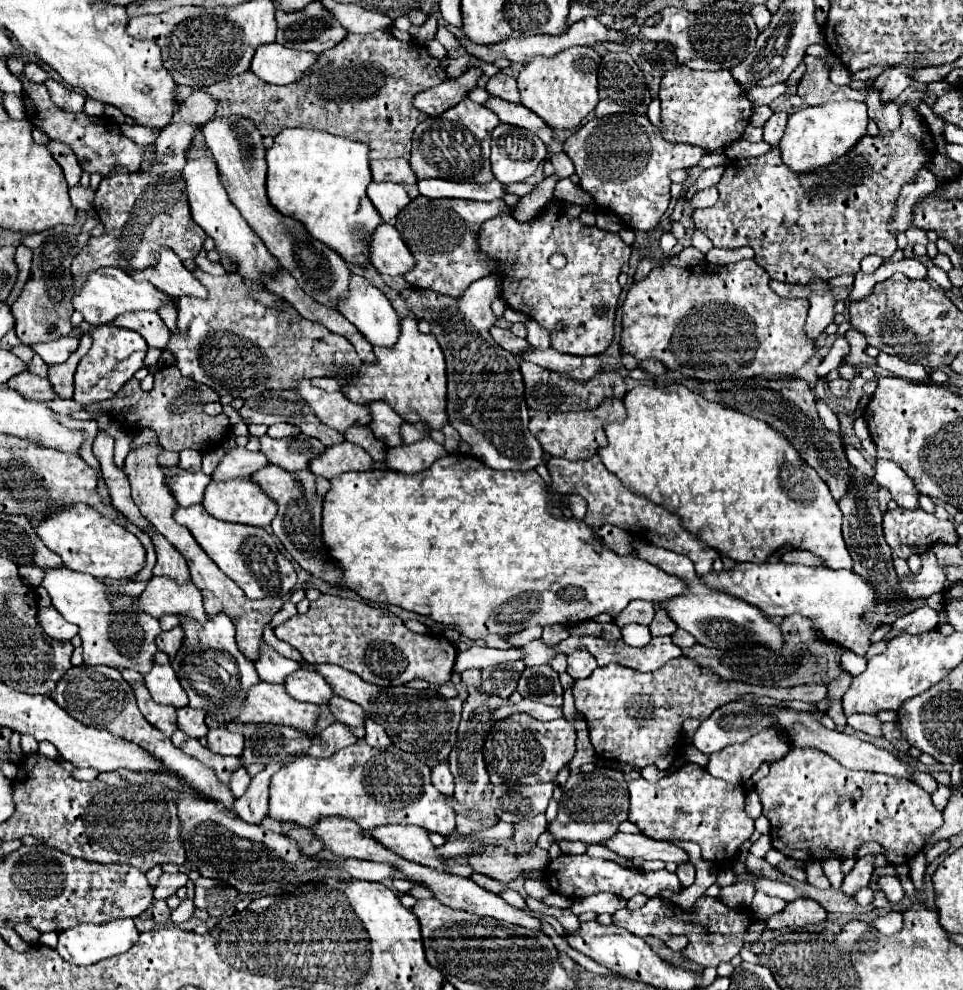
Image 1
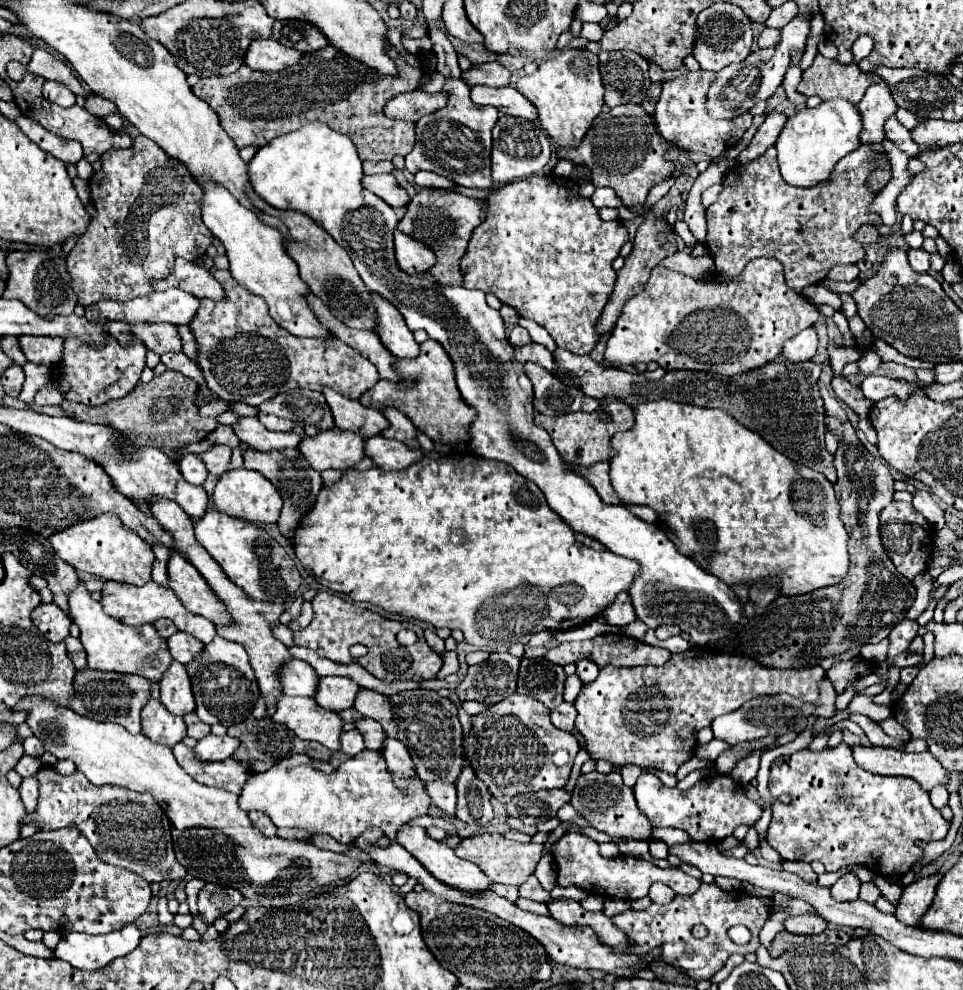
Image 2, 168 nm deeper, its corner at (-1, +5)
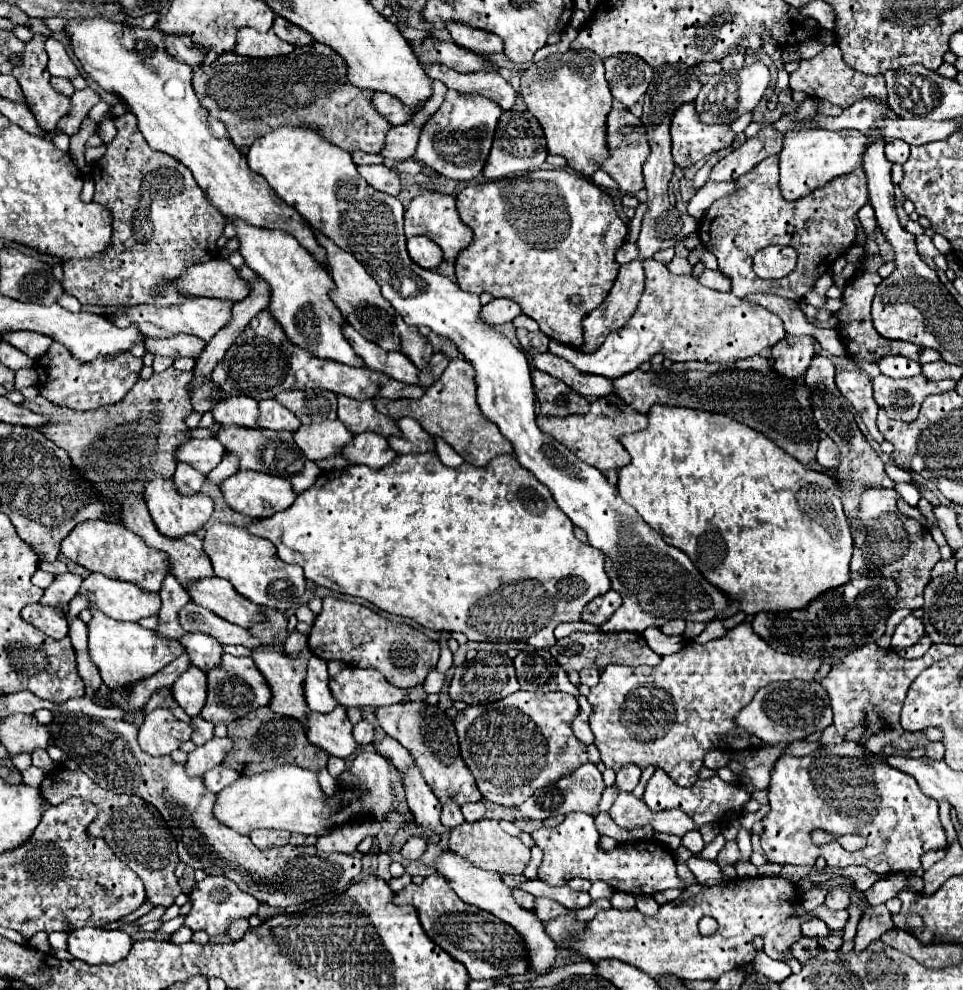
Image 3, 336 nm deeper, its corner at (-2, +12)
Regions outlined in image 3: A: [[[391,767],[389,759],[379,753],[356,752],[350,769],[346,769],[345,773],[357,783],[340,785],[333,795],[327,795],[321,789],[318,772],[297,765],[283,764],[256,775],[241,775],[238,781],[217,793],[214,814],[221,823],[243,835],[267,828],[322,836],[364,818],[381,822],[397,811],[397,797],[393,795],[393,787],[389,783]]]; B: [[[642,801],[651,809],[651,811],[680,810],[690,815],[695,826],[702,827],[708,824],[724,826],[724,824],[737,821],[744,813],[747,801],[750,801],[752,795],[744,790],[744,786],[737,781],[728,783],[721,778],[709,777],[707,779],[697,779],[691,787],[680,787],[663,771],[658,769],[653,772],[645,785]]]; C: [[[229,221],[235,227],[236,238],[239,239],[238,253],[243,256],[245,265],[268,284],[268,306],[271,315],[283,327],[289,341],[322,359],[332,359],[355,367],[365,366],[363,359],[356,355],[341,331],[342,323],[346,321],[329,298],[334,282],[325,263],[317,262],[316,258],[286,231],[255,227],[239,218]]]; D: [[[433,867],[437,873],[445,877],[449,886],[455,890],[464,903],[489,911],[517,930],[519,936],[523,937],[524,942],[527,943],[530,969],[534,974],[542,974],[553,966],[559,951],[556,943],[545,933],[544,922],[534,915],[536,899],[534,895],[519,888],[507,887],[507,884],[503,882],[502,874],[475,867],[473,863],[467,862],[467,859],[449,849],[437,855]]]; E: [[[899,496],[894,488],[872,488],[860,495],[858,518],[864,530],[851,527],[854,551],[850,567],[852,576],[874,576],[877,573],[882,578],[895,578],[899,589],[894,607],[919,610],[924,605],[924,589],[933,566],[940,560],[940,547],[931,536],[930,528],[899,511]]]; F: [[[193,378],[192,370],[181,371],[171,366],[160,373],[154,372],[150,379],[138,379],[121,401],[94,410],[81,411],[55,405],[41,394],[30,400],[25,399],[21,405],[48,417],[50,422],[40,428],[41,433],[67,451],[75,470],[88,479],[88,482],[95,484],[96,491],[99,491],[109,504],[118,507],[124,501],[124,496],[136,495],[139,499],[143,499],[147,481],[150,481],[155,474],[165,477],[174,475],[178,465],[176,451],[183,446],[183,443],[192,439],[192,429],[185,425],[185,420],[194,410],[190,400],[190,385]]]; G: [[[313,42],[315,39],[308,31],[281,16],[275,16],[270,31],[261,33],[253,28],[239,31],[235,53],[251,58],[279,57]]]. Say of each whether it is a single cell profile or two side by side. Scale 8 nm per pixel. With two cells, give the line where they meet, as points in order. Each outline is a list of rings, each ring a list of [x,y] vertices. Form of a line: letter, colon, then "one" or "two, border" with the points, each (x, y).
A: one
B: one
C: one
D: two, border (512, 888), (511, 896), (524, 908), (532, 911)
E: one
F: one
G: two, border (271, 30), (283, 39), (294, 47)

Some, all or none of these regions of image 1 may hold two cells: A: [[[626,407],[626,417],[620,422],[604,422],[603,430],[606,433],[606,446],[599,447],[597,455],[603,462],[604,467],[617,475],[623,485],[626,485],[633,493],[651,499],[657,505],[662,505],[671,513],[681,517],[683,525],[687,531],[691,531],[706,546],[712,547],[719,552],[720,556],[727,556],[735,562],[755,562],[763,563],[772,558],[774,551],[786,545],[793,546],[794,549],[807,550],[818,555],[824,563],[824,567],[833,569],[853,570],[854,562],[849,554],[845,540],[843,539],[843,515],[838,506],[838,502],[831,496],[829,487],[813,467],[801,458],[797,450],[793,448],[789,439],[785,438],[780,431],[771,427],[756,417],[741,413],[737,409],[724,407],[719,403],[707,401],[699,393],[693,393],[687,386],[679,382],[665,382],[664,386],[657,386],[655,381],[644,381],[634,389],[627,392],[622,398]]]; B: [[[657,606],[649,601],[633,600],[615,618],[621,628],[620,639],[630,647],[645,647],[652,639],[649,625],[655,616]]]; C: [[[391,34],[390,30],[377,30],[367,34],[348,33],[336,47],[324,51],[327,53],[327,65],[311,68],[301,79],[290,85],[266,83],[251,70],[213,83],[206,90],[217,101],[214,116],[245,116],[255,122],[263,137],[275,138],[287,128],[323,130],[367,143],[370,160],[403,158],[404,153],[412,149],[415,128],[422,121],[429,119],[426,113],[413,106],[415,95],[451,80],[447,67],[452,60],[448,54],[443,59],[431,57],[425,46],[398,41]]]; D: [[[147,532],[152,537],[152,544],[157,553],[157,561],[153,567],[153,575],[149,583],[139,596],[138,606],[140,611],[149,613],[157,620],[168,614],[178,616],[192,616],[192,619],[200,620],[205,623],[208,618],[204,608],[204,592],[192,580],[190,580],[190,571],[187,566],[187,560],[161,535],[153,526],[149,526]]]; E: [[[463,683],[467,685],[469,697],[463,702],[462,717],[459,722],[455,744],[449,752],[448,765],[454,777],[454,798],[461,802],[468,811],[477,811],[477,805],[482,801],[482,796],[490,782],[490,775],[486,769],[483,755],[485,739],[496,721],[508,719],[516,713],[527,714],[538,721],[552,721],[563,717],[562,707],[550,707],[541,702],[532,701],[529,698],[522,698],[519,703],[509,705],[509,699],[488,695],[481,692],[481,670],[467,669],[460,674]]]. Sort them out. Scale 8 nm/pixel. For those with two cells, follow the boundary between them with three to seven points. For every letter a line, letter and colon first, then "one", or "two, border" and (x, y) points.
A: one
B: two, border (647, 626), (639, 623), (628, 623), (619, 627)
C: one
D: two, border (154, 576), (171, 575), (179, 583), (190, 580)
E: one

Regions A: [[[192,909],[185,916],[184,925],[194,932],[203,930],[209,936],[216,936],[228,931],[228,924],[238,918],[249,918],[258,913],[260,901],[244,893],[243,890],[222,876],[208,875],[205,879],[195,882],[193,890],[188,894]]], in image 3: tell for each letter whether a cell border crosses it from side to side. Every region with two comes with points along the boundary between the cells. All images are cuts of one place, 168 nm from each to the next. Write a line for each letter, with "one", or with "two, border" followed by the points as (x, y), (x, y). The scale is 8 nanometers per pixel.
A: one

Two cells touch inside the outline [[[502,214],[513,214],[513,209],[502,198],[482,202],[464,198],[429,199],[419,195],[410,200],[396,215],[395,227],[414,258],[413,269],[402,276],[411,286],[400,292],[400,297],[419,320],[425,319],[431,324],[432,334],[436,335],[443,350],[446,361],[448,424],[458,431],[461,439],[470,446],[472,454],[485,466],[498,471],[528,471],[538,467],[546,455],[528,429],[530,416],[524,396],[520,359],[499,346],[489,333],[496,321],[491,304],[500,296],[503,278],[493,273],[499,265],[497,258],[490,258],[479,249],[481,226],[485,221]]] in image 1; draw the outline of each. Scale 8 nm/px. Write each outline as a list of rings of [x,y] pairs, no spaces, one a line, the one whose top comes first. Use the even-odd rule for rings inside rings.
[[[419,195],[410,200],[396,215],[395,227],[414,258],[413,269],[402,277],[416,290],[459,299],[471,283],[493,274],[499,265],[497,258],[481,253],[479,231],[485,221],[502,214],[513,214],[502,198],[482,202],[464,198],[429,199]]]
[[[487,275],[471,283],[459,299],[428,290],[407,287],[400,292],[419,320],[428,321],[436,335],[446,361],[446,415],[467,443],[472,454],[485,466],[498,471],[528,471],[538,467],[546,455],[539,441],[529,432],[530,416],[524,396],[524,383],[520,373],[520,359],[499,346],[489,329],[496,316],[491,304],[502,290],[502,276]]]

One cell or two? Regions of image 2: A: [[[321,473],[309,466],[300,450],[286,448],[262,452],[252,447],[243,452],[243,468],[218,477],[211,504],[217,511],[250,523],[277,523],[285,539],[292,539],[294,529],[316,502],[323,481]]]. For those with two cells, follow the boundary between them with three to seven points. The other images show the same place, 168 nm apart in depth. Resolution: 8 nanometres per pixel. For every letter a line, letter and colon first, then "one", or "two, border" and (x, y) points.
A: two, border (243, 468), (255, 469), (261, 473), (279, 494), (282, 500), (282, 507), (277, 523)

